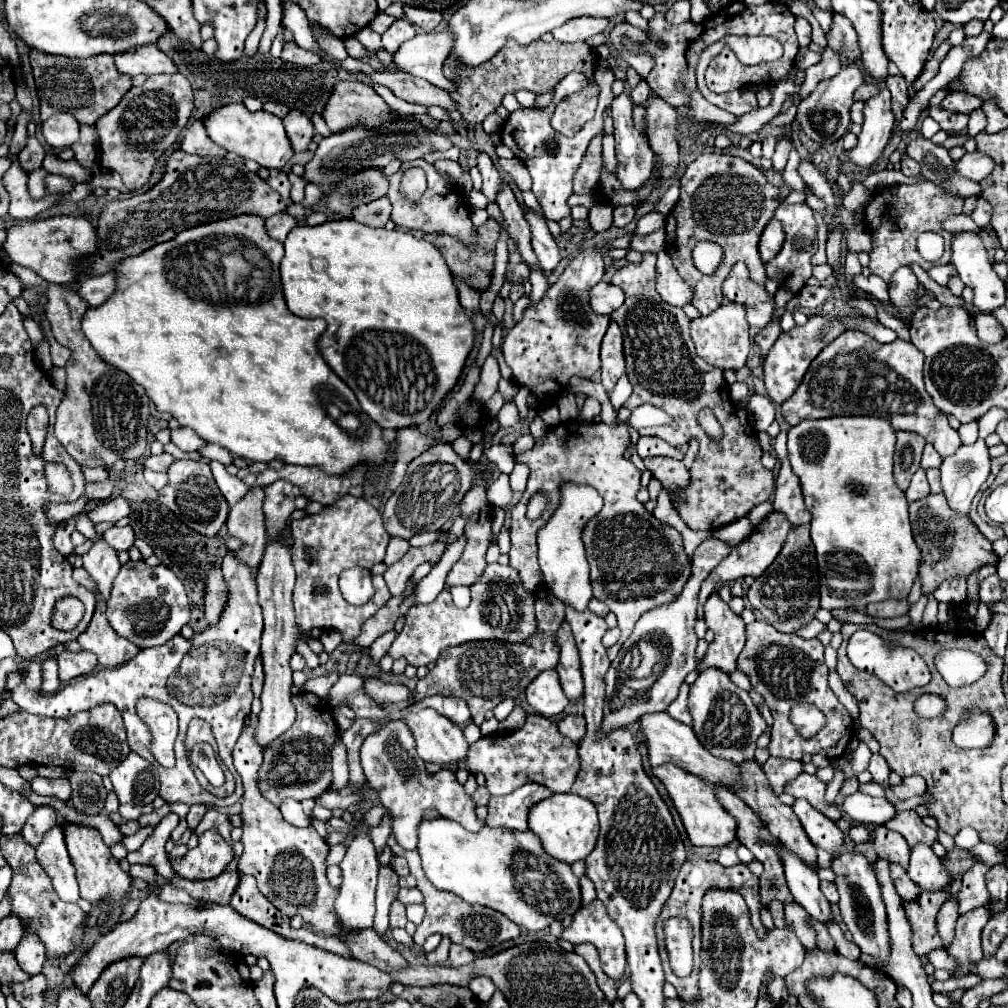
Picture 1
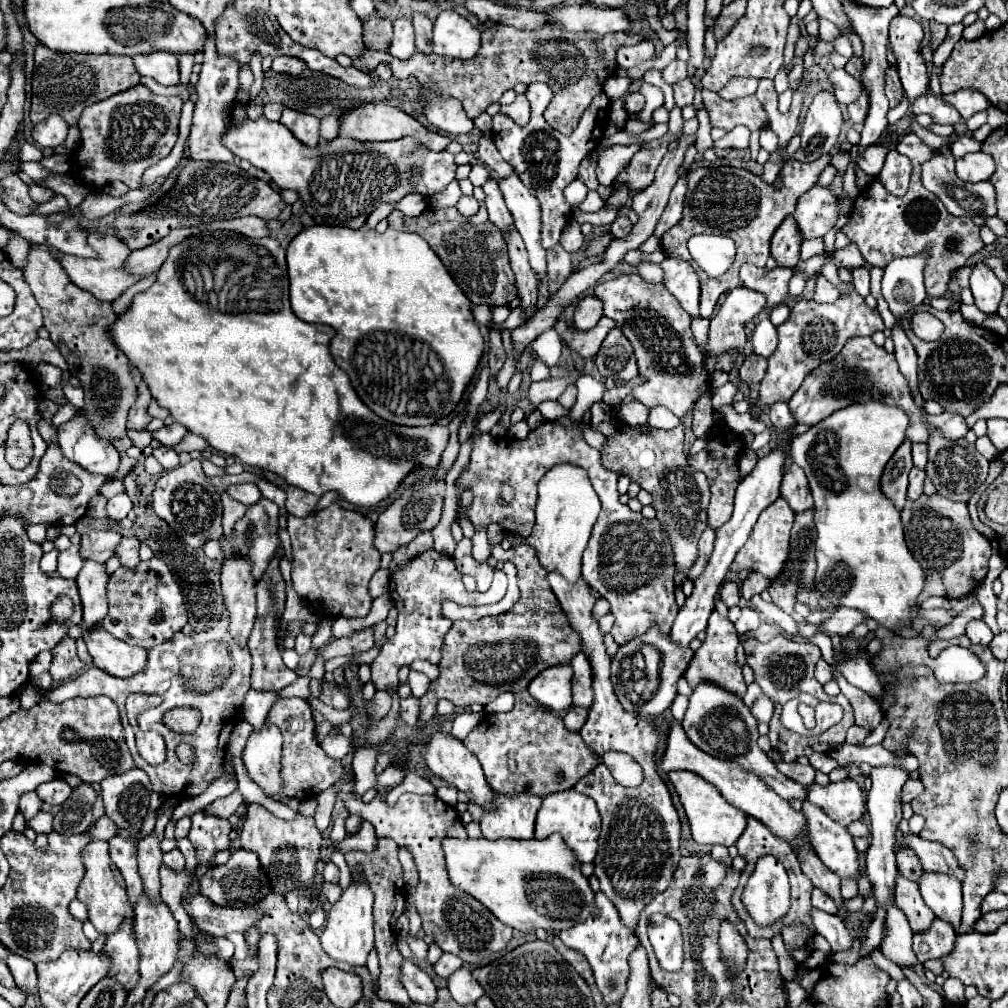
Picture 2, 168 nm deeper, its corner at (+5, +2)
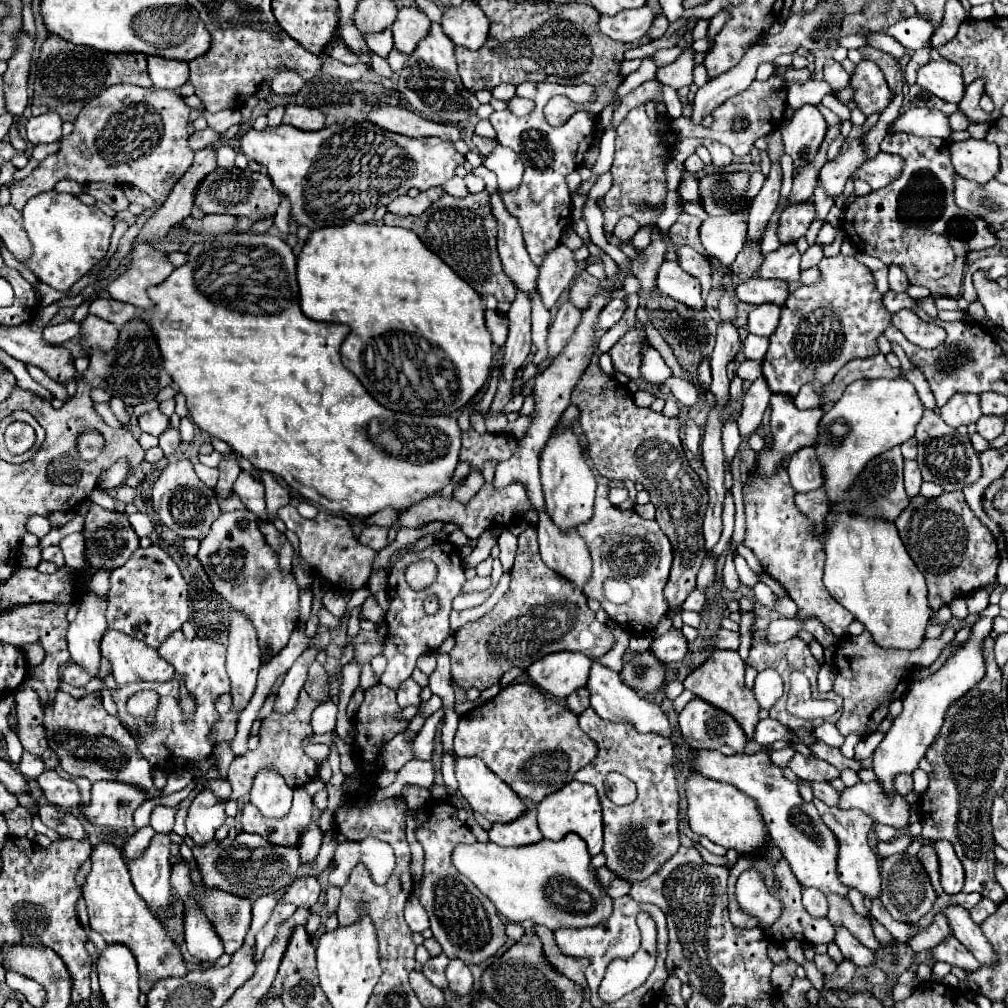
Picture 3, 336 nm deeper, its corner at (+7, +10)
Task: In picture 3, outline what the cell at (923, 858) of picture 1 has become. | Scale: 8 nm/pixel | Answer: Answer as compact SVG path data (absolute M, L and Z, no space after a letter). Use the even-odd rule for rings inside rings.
M949 904L947 908L943 908L943 912L951 930L953 930L953 936L967 948L971 950L971 954L983 962L983 964L993 964L997 960L997 956L993 954L989 942L985 940L985 936L981 934L979 926L969 918L969 910L965 910L963 906L959 904Z

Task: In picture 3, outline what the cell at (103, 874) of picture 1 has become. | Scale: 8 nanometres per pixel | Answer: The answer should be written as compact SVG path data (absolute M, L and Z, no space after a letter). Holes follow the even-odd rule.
M99 842L97 846L93 846L91 872L83 882L83 898L87 902L89 926L99 932L105 942L123 942L131 948L139 964L139 988L143 994L147 994L151 986L161 978L187 974L179 948L165 934L161 922L151 914L151 910L133 890L127 862L121 858L121 850L111 842Z

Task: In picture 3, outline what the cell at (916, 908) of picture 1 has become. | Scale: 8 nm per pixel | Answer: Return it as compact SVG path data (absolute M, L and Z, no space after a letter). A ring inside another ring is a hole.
M953 936L939 942L931 950L931 956L933 956L933 960L941 960L951 966L959 966L963 970L969 970L969 972L979 968L979 962L973 958L973 954L969 954L969 950L965 950L965 946L961 946L961 942L957 942L957 938L953 938Z

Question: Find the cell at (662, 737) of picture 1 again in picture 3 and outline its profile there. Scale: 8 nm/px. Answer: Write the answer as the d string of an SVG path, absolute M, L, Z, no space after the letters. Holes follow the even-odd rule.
M689 750L689 766L695 766L695 770L707 778L721 780L727 784L733 784L747 796L751 796L757 802L757 808L765 820L769 838L781 848L783 856L787 858L793 874L801 882L803 888L817 888L823 894L837 892L841 896L847 894L847 886L839 882L837 878L837 840L829 832L829 828L821 822L819 812L813 804L803 806L803 798L799 796L799 786L795 782L789 782L781 768L775 766L767 752L755 752L755 754L733 754L725 756L721 752L709 752L709 750Z

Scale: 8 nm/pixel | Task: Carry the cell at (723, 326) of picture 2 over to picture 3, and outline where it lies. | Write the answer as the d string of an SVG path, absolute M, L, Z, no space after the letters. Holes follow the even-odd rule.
M751 278L747 282L737 284L735 294L741 302L755 306L774 303L783 306L785 298L789 296L789 284L781 280L761 280L761 278Z

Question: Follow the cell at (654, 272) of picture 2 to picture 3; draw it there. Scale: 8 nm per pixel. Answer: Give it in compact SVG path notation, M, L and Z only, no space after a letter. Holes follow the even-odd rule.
M665 260L657 272L657 288L661 294L671 296L677 302L691 306L693 310L701 310L705 300L701 298L701 286L695 278L691 278L685 270L677 266L677 262Z

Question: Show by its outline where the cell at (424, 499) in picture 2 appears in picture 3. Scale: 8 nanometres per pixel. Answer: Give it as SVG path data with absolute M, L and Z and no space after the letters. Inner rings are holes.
M367 526L361 536L359 536L359 542L373 548L373 550L383 550L389 546L389 538L387 538L387 532L389 528L387 526Z

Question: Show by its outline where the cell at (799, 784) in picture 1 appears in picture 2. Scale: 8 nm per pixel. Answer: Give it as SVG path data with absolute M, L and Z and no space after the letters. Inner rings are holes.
M855 780L831 782L829 786L811 784L807 800L823 808L835 822L849 826L855 820L861 820L867 812L865 790Z

